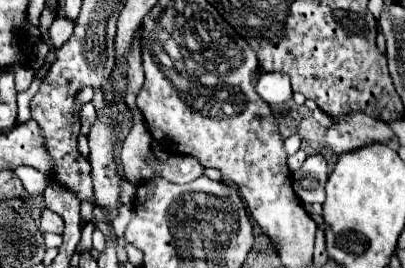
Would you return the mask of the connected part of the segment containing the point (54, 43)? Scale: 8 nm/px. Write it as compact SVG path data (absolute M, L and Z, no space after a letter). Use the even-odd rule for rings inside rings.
M57 17L55 23L49 27L47 45L49 45L49 47L61 47L61 45L71 37L73 25L75 25L75 21L69 21L67 17Z

